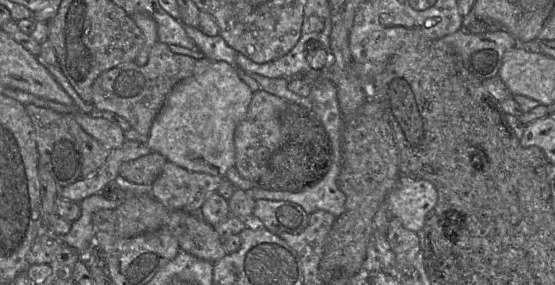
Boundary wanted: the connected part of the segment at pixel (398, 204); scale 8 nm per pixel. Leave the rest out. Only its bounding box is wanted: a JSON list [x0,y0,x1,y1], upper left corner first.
[386,175,437,233]

